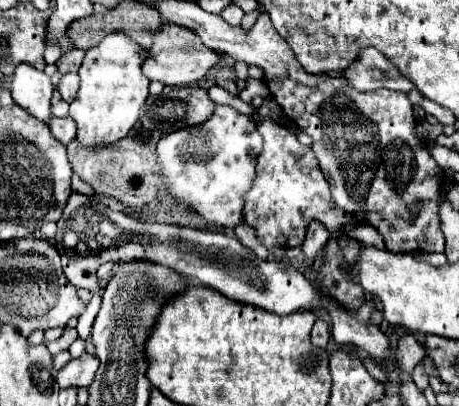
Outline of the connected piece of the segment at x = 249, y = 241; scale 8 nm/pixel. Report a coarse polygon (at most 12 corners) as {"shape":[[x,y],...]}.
{"shape":[[241,222],[235,236],[261,258],[269,256],[269,250],[257,240],[255,230]]}

